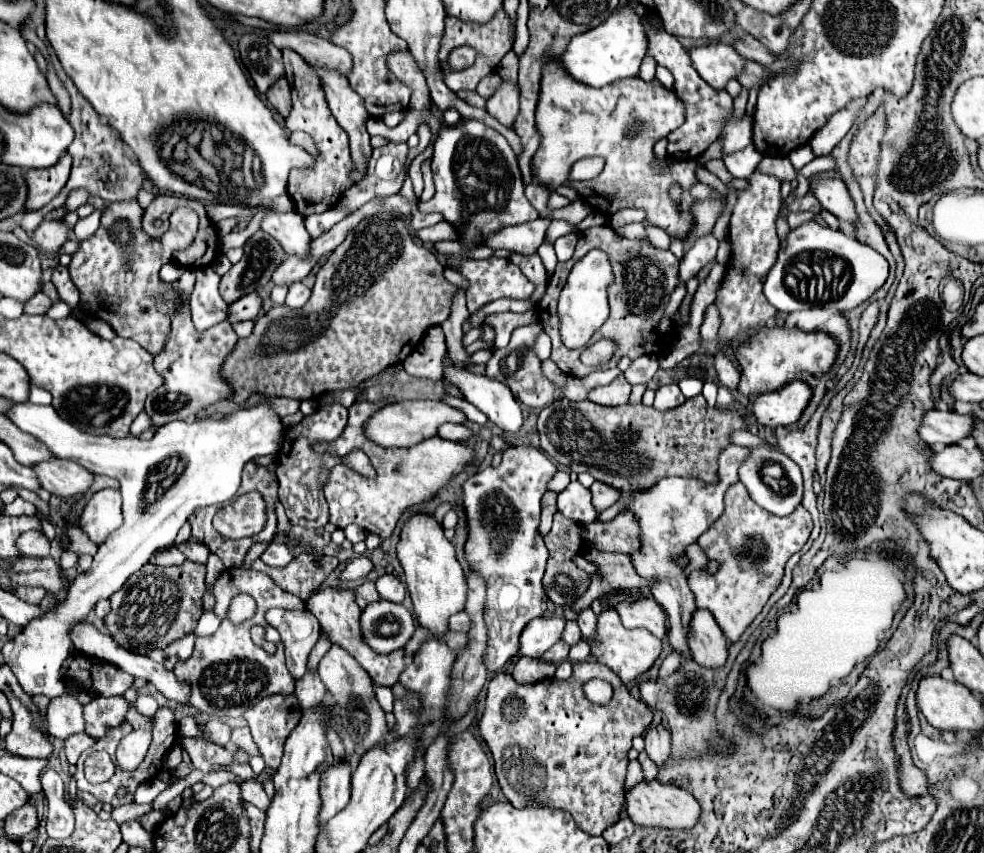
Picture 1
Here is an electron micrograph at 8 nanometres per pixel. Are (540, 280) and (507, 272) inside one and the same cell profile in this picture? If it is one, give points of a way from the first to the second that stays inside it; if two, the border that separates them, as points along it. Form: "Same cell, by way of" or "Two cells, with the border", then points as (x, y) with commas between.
Two cells, with the border (509, 259), (519, 266), (524, 276), (532, 282), (537, 291)

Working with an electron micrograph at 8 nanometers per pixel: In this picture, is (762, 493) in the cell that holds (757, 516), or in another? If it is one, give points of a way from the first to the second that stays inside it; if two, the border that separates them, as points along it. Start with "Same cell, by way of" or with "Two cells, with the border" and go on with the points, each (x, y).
Two cells, with the border (739, 481), (746, 486), (750, 498), (758, 506), (765, 508), (776, 516), (790, 516), (801, 505)

